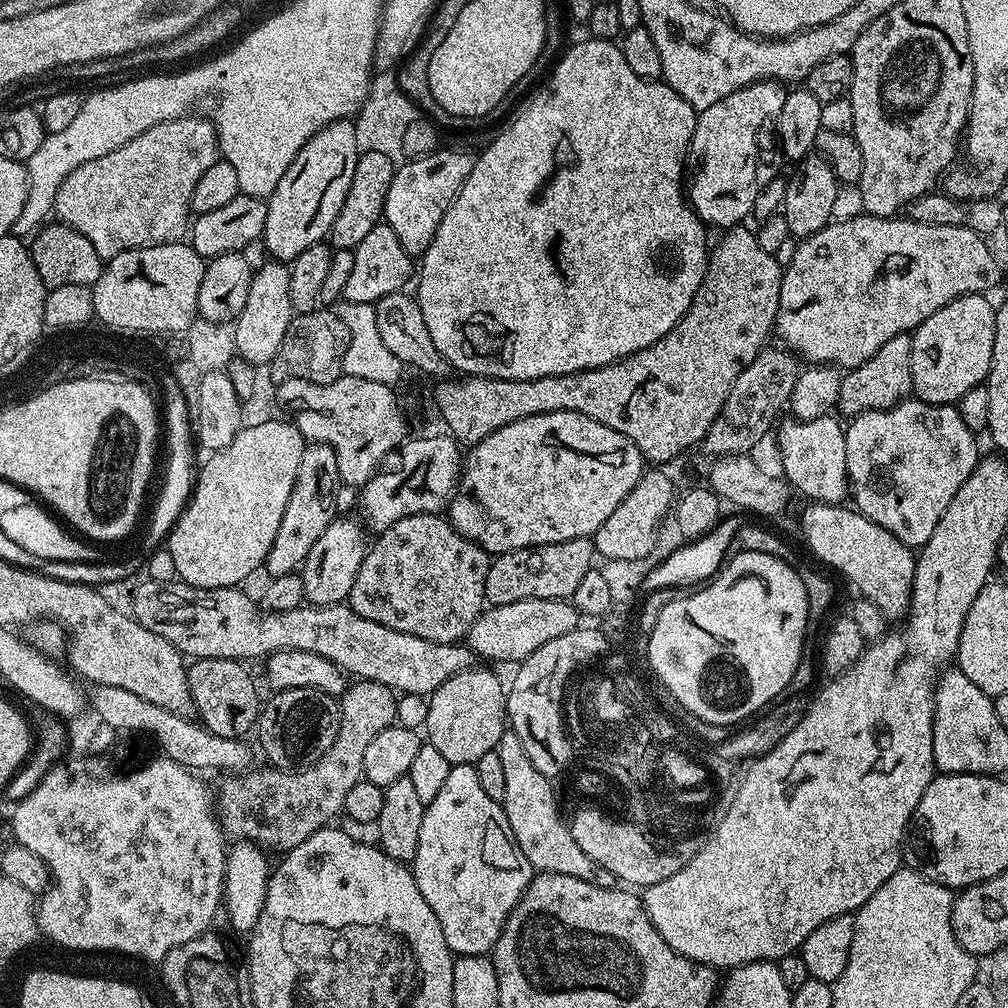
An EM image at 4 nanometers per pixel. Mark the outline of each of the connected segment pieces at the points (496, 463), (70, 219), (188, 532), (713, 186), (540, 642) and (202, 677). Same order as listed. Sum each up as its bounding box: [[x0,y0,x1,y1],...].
[[446,412,646,554],[55,114,220,262],[166,419,306,588],[686,80,786,230],[466,598,582,665],[187,658,262,740]]

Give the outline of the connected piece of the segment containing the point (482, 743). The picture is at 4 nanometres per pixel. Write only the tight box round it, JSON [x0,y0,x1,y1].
[424,666,508,766]

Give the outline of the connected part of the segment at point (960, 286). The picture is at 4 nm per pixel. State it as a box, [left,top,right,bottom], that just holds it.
[775,215,996,370]

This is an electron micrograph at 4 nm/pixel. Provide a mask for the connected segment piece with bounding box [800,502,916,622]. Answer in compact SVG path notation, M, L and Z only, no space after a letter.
M805 503L800 516L800 532L808 548L824 564L841 572L863 599L874 602L889 622L907 617L912 601L912 579L916 573L916 556L913 549L903 544L890 530L870 522L855 507L844 504Z

